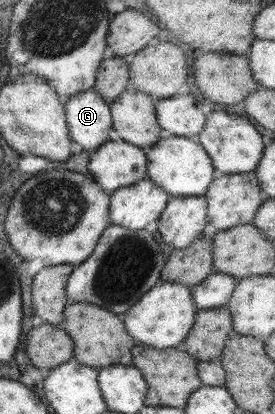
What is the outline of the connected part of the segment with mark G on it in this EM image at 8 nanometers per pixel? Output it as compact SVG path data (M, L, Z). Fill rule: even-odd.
M93 89L82 90L63 105L69 139L92 153L113 137L109 105Z

